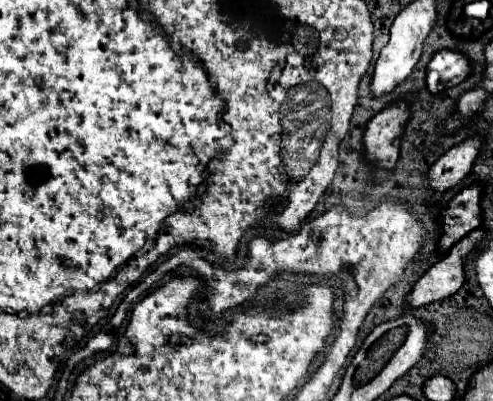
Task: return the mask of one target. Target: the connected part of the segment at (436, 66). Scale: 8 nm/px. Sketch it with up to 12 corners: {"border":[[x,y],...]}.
{"border":[[440,50],[428,64],[432,94],[472,74],[464,52]]}

